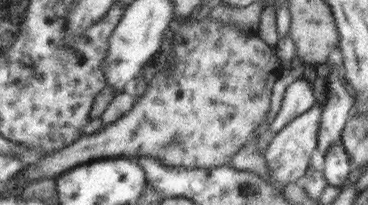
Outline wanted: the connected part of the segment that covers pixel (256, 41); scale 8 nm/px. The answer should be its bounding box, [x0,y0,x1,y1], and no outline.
[17,17,281,187]

